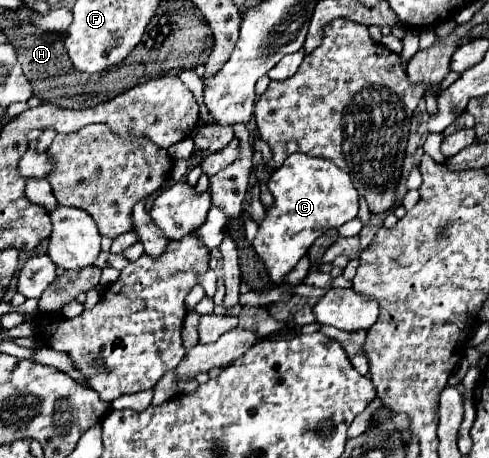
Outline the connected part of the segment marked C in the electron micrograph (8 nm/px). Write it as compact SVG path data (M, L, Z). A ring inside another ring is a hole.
M301 153L289 155L285 163L271 173L269 191L275 197L275 207L267 211L263 223L259 225L259 233L253 239L253 249L263 259L271 279L279 285L317 237L331 227L341 227L357 215L359 193L349 175L339 171L335 163Z

